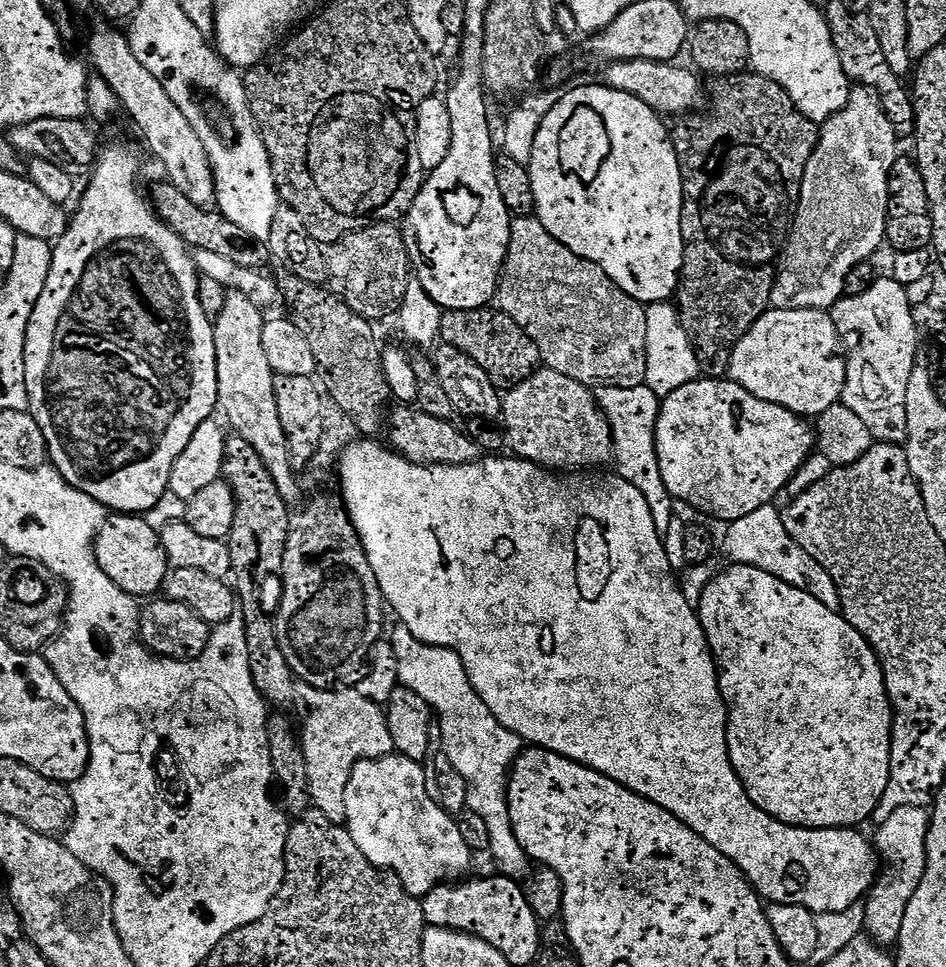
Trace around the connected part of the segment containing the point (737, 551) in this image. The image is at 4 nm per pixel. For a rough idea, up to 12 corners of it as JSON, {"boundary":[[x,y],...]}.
{"boundary":[[770,503],[731,521],[722,556],[840,612],[834,578]]}

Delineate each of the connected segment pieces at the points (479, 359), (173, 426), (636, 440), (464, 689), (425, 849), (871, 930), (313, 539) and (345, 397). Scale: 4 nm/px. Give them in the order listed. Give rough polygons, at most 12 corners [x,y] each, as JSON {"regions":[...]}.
{"regions":[[[489,306],[445,311],[439,339],[499,390],[541,367],[538,346]],[[99,153],[52,271],[65,482],[148,514],[218,405],[183,238]],[[645,383],[596,388],[619,476],[662,476],[661,397]],[[393,627],[401,685],[438,717],[442,754],[473,791],[499,875],[520,882],[529,857],[508,809],[519,736],[473,696],[455,656]],[[360,760],[346,827],[410,895],[474,859],[421,761]],[[927,807],[875,829],[882,867],[863,906],[877,945],[900,940],[926,870]],[[343,499],[288,522],[278,642],[356,686],[386,601]],[[281,271],[327,399],[361,437],[390,393],[373,321],[335,291]]]}

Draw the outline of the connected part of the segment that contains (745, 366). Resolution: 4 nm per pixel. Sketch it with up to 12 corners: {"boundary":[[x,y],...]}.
{"boundary":[[772,308],[727,375],[817,418],[850,369],[831,311]]}

